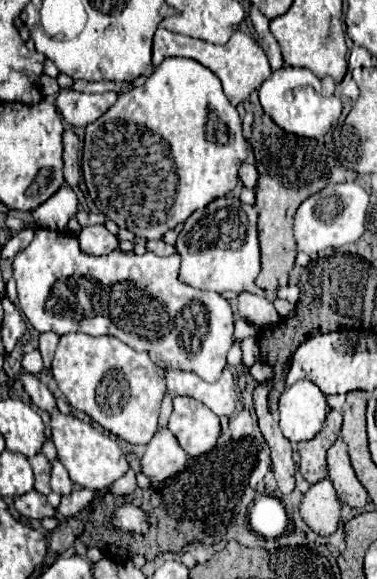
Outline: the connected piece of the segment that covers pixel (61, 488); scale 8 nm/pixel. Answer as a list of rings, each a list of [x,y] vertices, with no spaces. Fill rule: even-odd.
[[[56,461],[54,469],[52,469],[52,491],[58,495],[70,495],[72,493],[72,481],[70,481],[70,477],[68,477],[68,473],[60,461]]]

